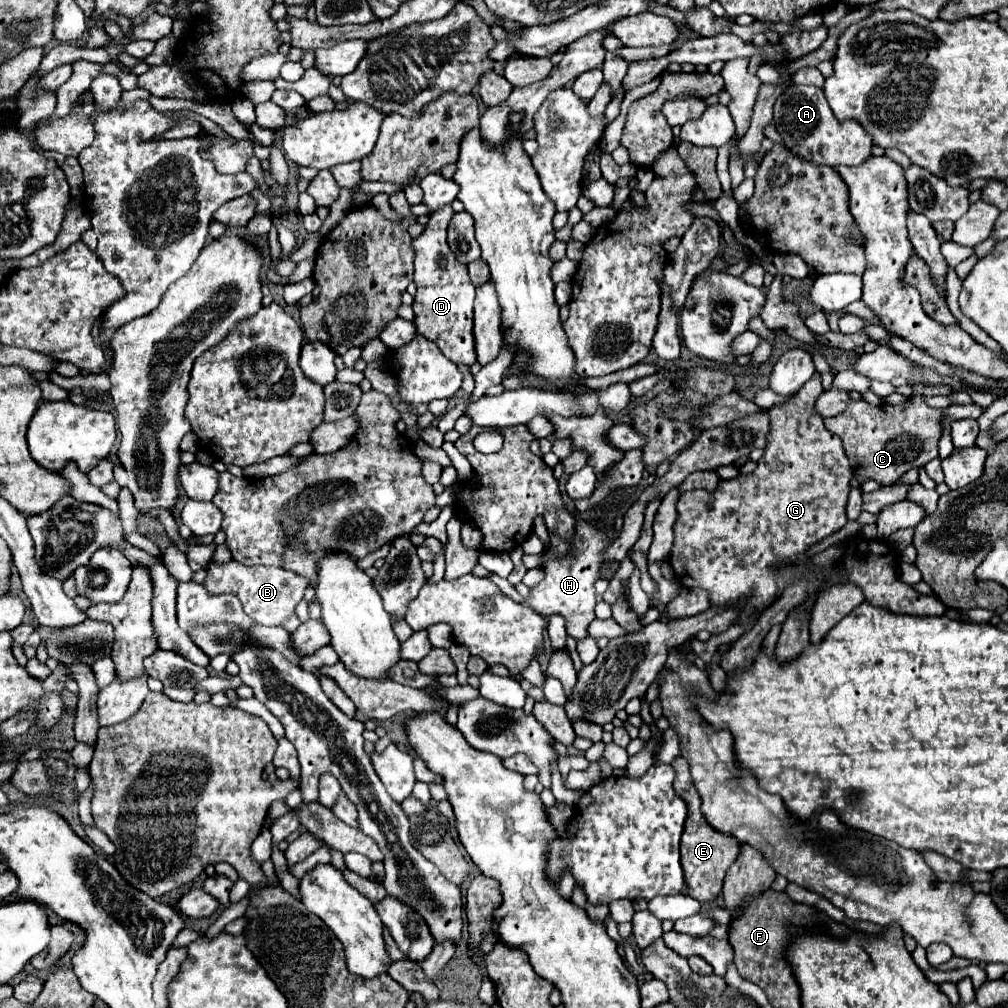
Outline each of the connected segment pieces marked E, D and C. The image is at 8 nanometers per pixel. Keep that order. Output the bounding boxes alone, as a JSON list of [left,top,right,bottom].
[[673,756,741,904],[413,204,475,364],[825,396,943,486]]

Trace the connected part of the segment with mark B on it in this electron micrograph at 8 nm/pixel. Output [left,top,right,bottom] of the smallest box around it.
[203,560,309,626]

